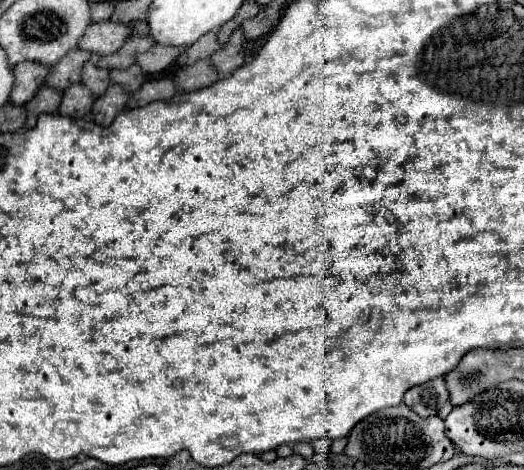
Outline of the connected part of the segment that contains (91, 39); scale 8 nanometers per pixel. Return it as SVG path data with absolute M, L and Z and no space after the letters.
M113 20L97 22L87 28L87 34L83 36L83 42L79 42L81 50L93 52L93 54L113 54L117 52L125 40L129 38L129 26Z

